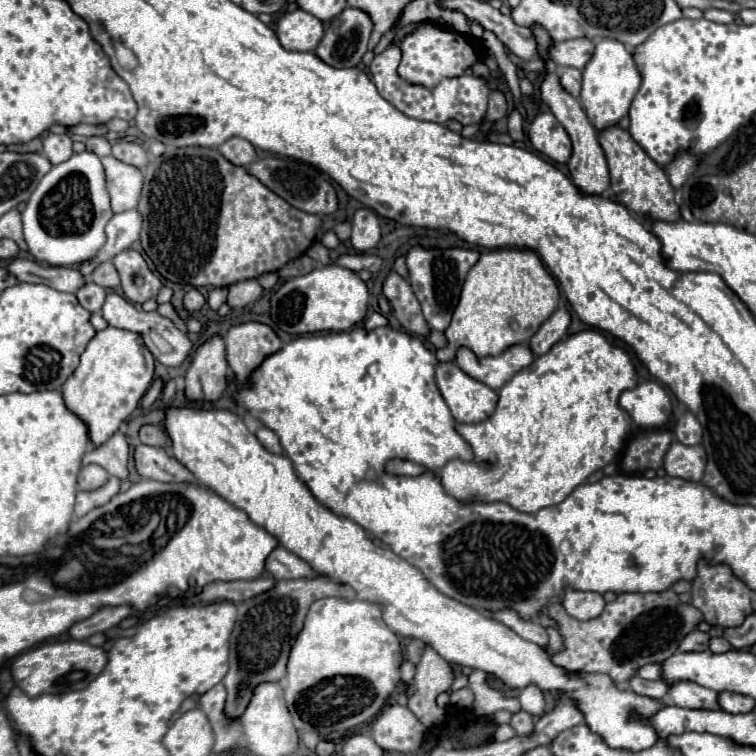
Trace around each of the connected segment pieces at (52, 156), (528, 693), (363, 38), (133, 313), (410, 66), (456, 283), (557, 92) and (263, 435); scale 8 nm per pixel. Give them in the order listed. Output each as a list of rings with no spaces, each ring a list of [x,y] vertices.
[[[49,134],[43,142],[43,154],[53,166],[61,164],[73,156],[73,142],[67,134]]]
[[[537,686],[523,688],[519,702],[521,702],[521,708],[531,716],[541,716],[545,712],[545,698]]]
[[[345,8],[327,28],[321,44],[317,46],[315,54],[329,66],[333,68],[349,68],[349,66],[357,66],[363,58],[363,54],[367,52],[367,42],[369,36],[373,32],[373,22],[369,20],[369,16],[357,8]]]
[[[115,292],[107,294],[107,300],[105,300],[101,312],[103,312],[103,318],[109,322],[109,326],[137,332],[143,338],[149,352],[153,354],[153,358],[165,366],[173,366],[173,368],[181,366],[193,348],[193,342],[187,338],[187,334],[183,334],[169,318],[161,316],[159,312],[143,312],[141,308],[135,308],[129,300],[125,300],[123,296],[119,296]]]
[[[429,20],[417,24],[415,30],[407,32],[399,44],[401,48],[401,64],[397,68],[397,74],[401,76],[403,84],[421,84],[423,88],[433,90],[441,78],[453,78],[463,74],[473,74],[479,78],[485,78],[487,84],[493,78],[493,72],[485,64],[485,46],[475,36],[465,36],[455,30],[449,30],[445,26],[437,26]]]
[[[413,248],[407,254],[407,268],[409,268],[409,284],[423,308],[423,316],[431,330],[447,330],[453,310],[459,302],[461,286],[465,282],[467,272],[479,260],[479,254],[473,250],[463,248],[449,248],[449,250],[425,250]]]
[[[533,24],[531,32],[533,32],[535,42],[537,42],[537,54],[545,62],[545,78],[543,78],[543,84],[541,84],[541,100],[549,106],[549,110],[561,122],[561,126],[567,130],[567,134],[573,142],[573,154],[571,154],[571,160],[569,160],[571,178],[573,178],[573,182],[579,190],[583,190],[587,194],[603,194],[609,188],[609,168],[607,168],[599,138],[597,138],[597,130],[591,126],[591,122],[585,116],[585,112],[583,112],[581,104],[577,102],[577,98],[573,98],[559,82],[557,64],[547,56],[551,46],[553,46],[553,38],[549,36],[549,32],[539,24]]]
[[[259,428],[257,432],[255,432],[255,436],[257,436],[257,440],[265,446],[265,450],[269,450],[269,452],[273,452],[273,454],[283,454],[283,448],[281,448],[281,444],[279,444],[279,436],[273,432],[273,430],[269,430],[269,428]]]

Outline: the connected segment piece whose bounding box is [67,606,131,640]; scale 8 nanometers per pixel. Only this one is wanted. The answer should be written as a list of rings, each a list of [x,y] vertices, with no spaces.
[[[117,606],[117,608],[101,608],[97,610],[93,616],[79,620],[77,624],[73,624],[73,628],[69,628],[69,636],[73,640],[85,640],[97,632],[107,632],[109,628],[117,626],[123,618],[127,618],[131,614],[129,606]]]

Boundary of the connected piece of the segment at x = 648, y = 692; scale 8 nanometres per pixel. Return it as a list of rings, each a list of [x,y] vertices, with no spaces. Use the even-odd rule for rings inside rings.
[[[633,676],[633,680],[629,682],[631,684],[631,690],[637,692],[637,694],[643,694],[643,696],[649,696],[649,698],[665,698],[669,688],[665,682],[661,680],[643,680],[641,676]]]

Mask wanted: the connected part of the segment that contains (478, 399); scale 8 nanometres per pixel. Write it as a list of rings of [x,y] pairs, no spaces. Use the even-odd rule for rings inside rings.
[[[441,362],[435,376],[443,398],[459,424],[481,422],[493,414],[497,392],[467,376],[455,362]]]

